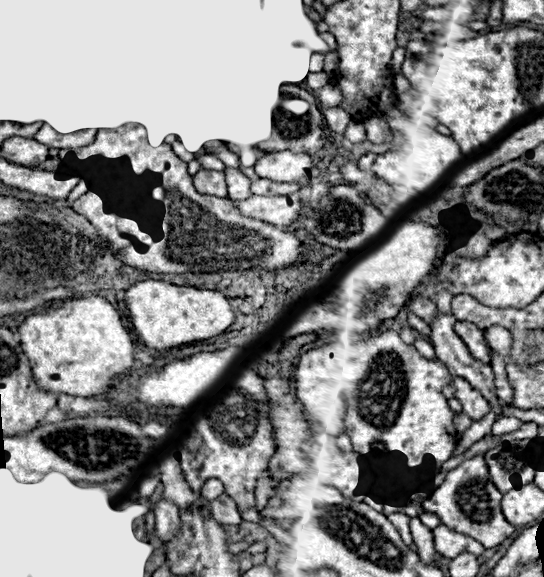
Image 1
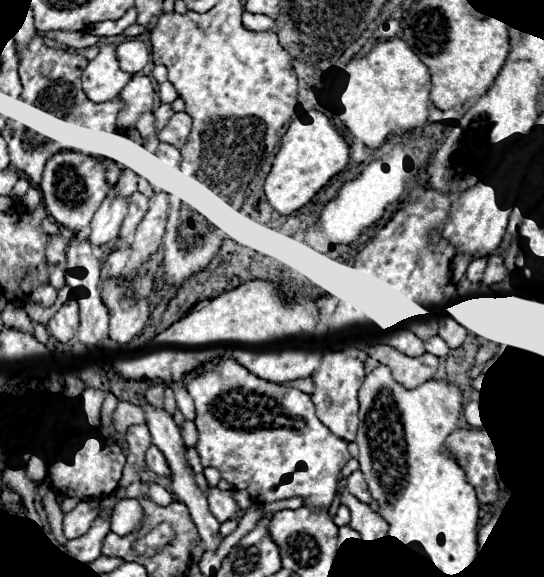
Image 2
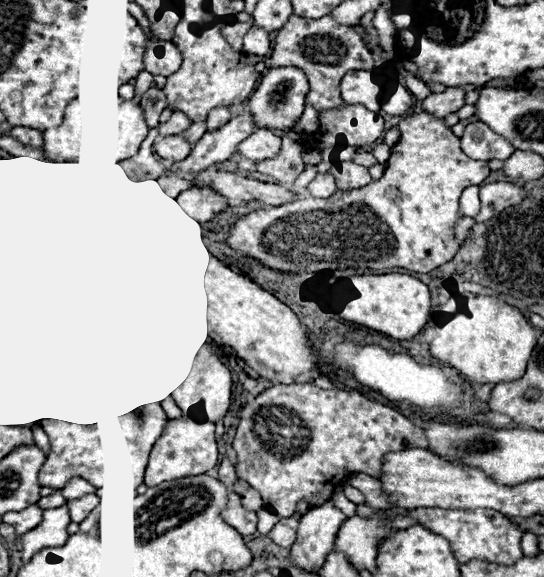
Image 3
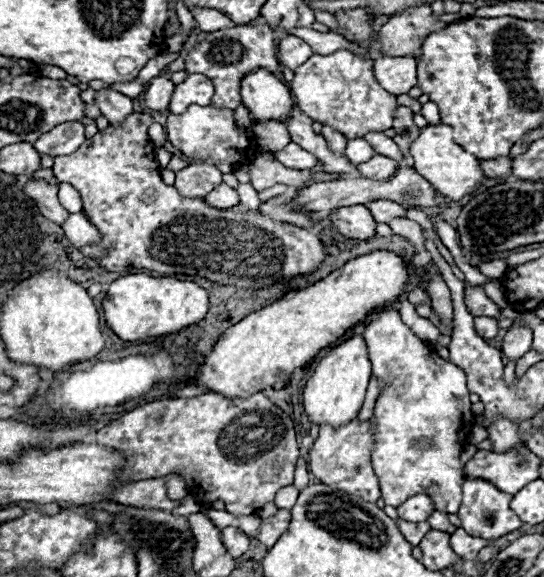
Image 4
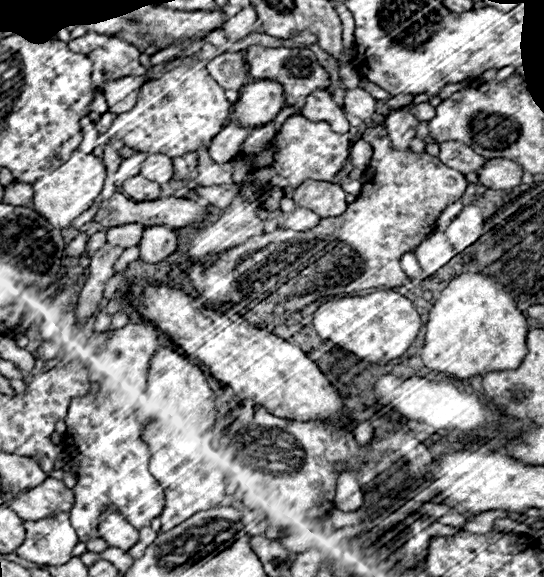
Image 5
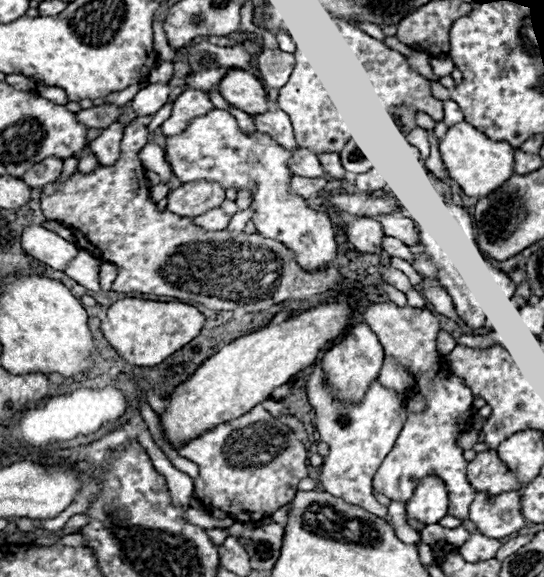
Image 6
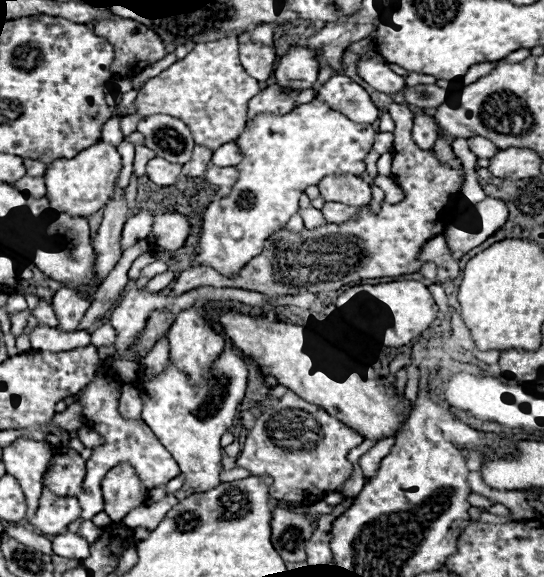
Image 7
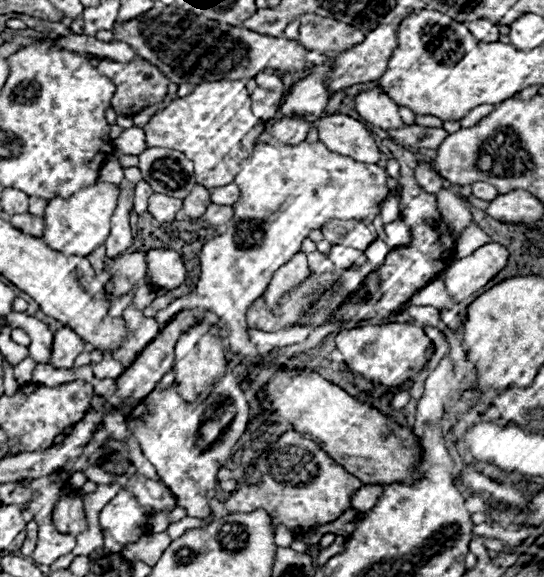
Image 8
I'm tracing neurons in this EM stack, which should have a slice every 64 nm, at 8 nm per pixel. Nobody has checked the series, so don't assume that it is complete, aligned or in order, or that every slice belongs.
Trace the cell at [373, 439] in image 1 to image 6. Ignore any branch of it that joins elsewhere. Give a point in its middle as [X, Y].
[426, 443]

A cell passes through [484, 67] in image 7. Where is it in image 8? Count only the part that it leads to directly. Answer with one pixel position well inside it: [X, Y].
[479, 112]

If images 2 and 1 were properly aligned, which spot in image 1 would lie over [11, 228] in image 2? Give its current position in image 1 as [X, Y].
[344, 76]

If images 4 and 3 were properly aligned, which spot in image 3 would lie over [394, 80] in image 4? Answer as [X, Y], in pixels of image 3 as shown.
[163, 63]

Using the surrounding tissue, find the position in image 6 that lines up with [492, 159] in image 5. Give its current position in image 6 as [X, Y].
[10, 174]

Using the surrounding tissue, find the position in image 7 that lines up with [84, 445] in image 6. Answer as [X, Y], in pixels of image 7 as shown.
[462, 424]

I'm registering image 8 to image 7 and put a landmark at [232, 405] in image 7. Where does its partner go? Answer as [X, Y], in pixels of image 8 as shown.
[230, 442]

